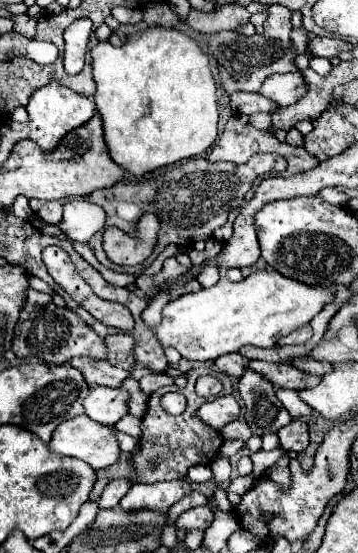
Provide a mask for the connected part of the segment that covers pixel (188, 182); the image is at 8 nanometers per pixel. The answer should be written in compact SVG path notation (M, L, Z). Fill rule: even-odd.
M255 155L243 165L217 161L211 163L205 157L187 159L181 165L165 167L155 171L153 175L147 175L139 181L127 181L113 185L111 189L101 189L91 195L87 195L89 203L97 203L107 213L107 225L115 225L123 229L125 233L133 235L135 223L143 213L153 213L161 221L161 231L157 237L157 245L151 253L151 257L139 265L139 269L149 267L155 257L171 243L183 247L191 245L195 241L207 241L215 229L219 229L225 221L231 209L239 207L239 201L243 201L245 193L251 189L253 181L259 175L265 173L279 173L287 167L287 161L281 155Z

